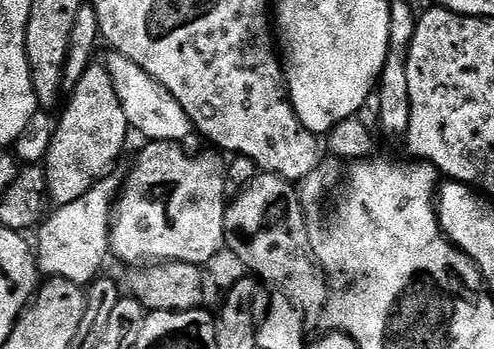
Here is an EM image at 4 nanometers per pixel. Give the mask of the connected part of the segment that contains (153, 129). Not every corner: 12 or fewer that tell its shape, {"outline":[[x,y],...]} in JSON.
{"outline":[[128,56],[104,65],[135,135],[185,143],[180,100]]}

